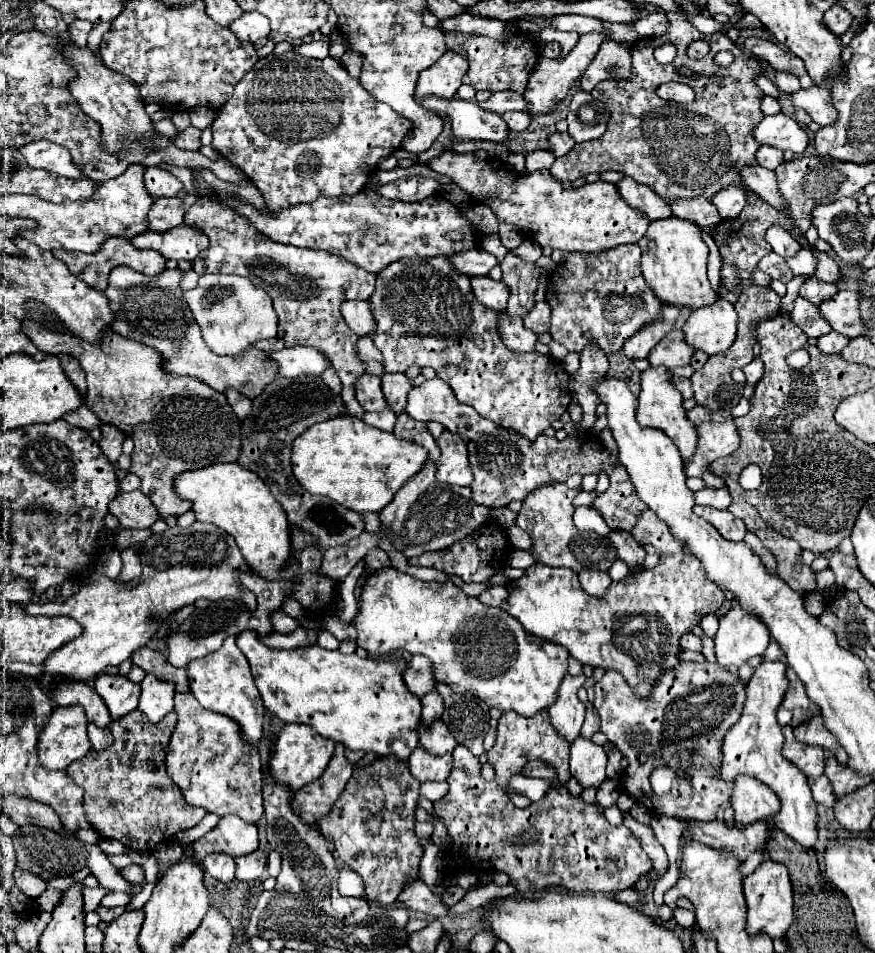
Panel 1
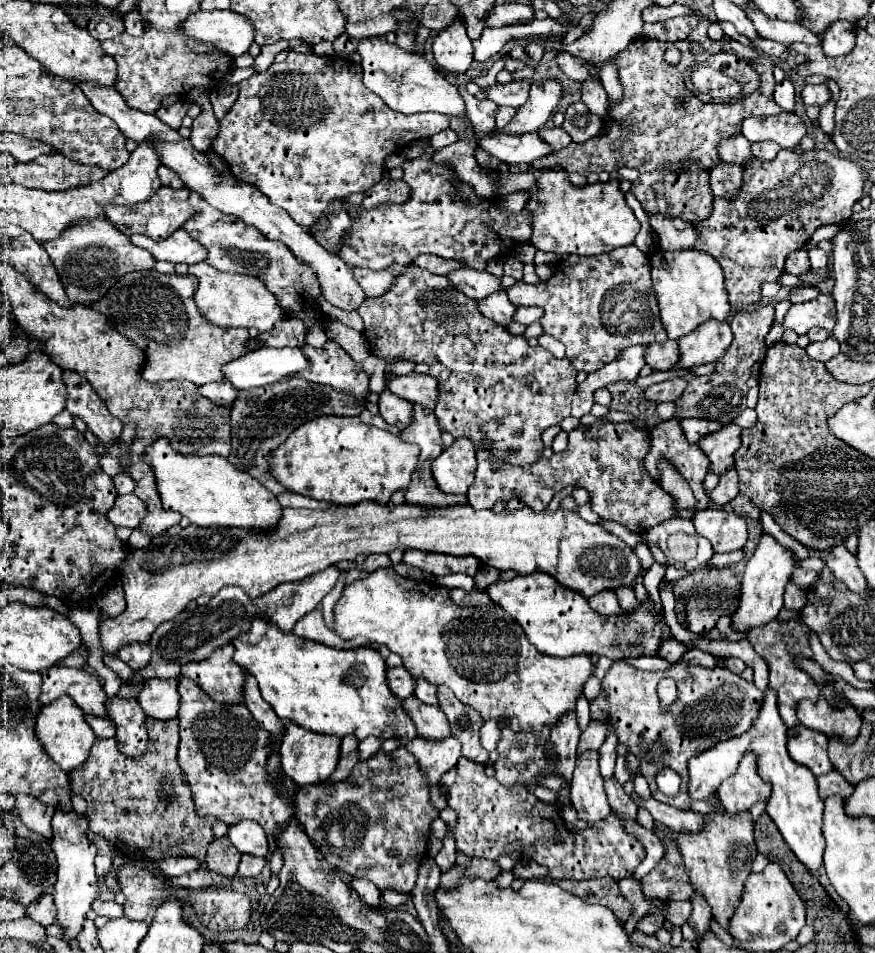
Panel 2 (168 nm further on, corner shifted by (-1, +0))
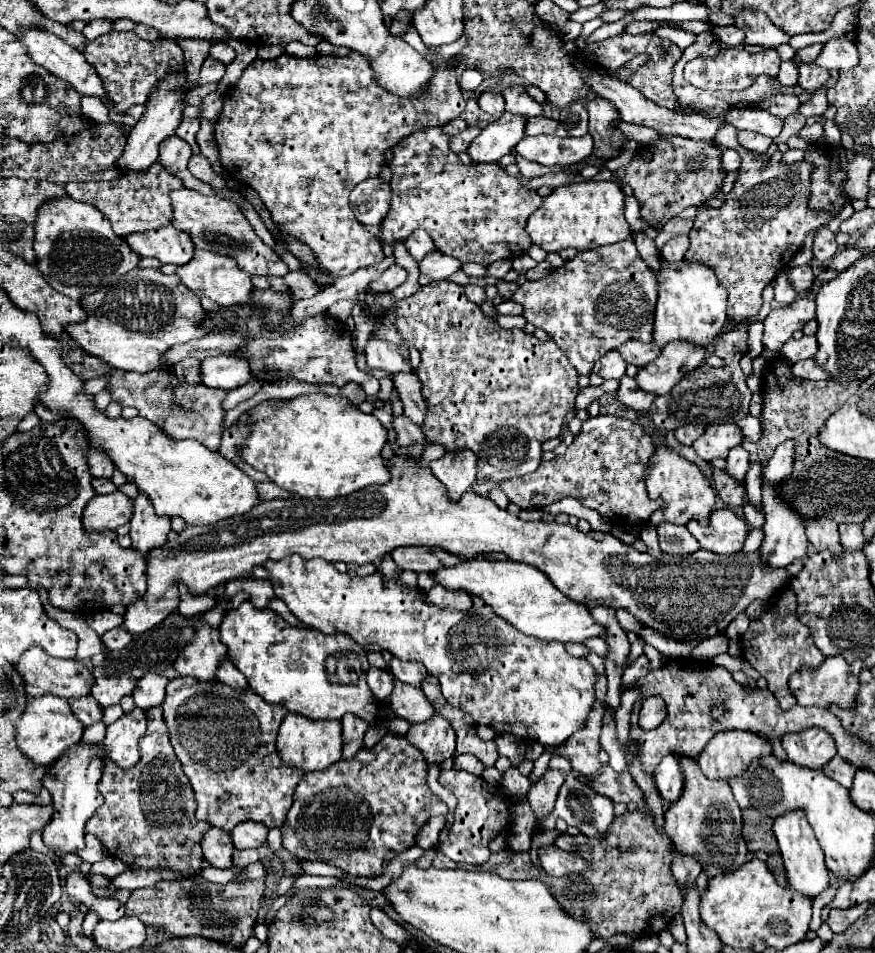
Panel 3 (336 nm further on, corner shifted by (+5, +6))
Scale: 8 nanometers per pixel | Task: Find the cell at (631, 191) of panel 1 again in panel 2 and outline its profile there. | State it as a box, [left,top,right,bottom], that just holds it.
[649,216,699,250]

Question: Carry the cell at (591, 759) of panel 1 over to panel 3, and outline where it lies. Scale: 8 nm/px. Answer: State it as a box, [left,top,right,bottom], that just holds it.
[553,772,615,840]

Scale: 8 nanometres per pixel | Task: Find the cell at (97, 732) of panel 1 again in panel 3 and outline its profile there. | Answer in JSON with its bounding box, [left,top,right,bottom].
[69,694,103,726]

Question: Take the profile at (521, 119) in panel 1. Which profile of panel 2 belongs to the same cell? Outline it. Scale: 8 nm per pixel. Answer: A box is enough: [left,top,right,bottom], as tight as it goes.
[497,106,517,130]

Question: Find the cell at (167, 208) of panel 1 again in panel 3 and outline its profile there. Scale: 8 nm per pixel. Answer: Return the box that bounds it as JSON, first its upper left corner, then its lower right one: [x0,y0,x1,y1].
[65,162,183,238]

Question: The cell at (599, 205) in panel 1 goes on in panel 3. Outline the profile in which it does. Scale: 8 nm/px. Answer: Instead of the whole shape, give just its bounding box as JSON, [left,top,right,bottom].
[527,182,631,252]

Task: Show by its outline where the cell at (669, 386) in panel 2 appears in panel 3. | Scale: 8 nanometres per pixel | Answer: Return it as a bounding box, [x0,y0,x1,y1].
[615,376,655,412]

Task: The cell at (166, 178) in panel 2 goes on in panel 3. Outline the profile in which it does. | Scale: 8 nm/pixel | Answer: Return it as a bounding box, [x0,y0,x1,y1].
[159,136,191,180]

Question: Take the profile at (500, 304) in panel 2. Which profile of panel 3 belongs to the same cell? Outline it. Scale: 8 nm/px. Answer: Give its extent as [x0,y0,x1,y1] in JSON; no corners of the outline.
[463,284,487,306]

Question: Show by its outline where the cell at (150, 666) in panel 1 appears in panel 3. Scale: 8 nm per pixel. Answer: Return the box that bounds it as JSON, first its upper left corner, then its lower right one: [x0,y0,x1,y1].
[101,628,131,650]

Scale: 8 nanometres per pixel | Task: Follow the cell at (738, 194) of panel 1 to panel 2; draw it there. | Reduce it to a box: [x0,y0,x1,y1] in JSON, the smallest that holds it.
[709,162,743,196]

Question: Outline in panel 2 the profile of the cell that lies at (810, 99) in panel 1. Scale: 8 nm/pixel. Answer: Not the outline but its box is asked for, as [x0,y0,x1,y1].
[801,84,831,108]

